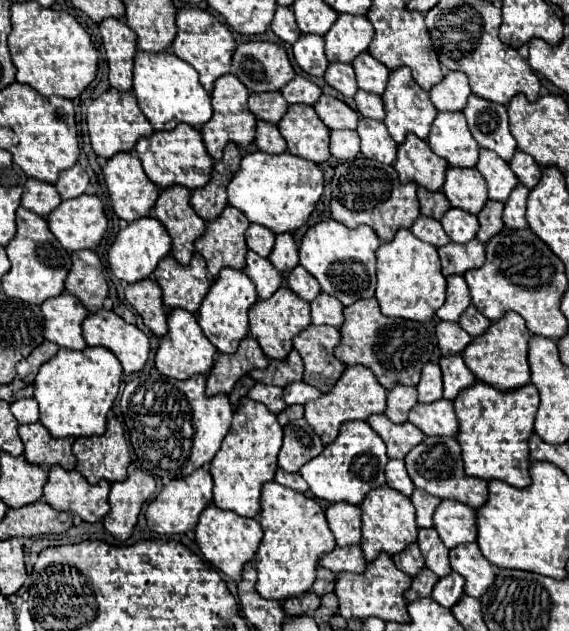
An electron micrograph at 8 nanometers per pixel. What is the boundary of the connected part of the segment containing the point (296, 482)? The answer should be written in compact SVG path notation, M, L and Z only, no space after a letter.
M278 469L278 471L276 471L276 479L274 479L274 481L276 481L276 483L280 483L280 485L284 485L284 487L290 487L290 489L294 489L294 491L298 491L298 493L308 493L306 481L302 479L302 475L300 475L300 473L288 473L288 471Z

